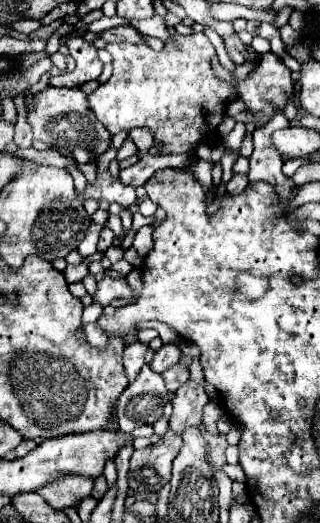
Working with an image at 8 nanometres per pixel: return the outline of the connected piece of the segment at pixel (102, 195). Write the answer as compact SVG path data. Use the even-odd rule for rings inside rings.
M106 169L106 171L96 171L96 179L86 185L84 197L94 201L104 199L108 203L118 203L120 207L130 207L136 203L136 187L124 185L120 177L114 177Z

